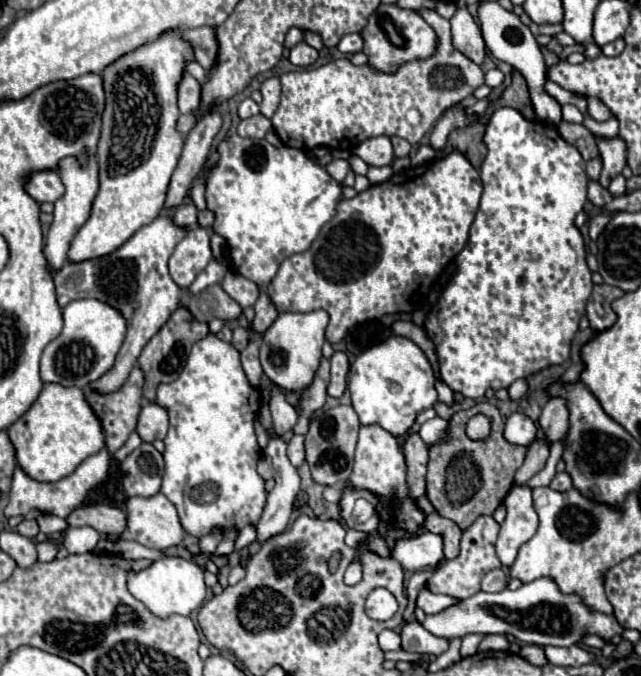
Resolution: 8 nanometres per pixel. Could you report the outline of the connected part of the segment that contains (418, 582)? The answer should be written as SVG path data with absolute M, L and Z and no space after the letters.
M425 570L425 572L415 572L413 576L408 581L407 586L407 597L408 597L408 605L403 613L403 619L405 622L411 620L414 609L416 607L416 598L420 592L420 590L425 586L425 582L429 580L429 576L433 574L433 570Z

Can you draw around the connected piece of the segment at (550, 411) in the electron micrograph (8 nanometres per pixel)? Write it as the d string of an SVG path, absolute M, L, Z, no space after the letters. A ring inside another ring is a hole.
M549 398L547 406L543 408L543 414L539 418L539 426L541 426L541 430L545 432L545 436L547 436L547 440L551 444L559 442L567 432L567 408L565 408L565 402L559 400L559 398Z

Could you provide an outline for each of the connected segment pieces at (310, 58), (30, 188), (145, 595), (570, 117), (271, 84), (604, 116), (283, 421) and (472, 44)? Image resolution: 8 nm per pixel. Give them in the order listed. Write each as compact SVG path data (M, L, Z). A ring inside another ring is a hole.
M301 42L301 44L297 44L297 46L291 48L289 60L295 66L309 66L309 64L313 64L317 60L317 56L319 56L319 52L315 48L311 48L309 44Z
M37 172L27 182L27 192L41 204L41 202L57 202L65 188L57 172Z
M165 556L161 560L155 560L151 562L149 568L143 568L139 572L131 570L127 574L127 588L137 600L141 600L159 618L169 618L173 614L189 616L193 610L197 610L203 604L207 596L203 570L195 562L185 558L175 558L175 556Z
M565 104L565 106L563 106L563 120L583 124L583 114L581 114L581 110L579 110L577 106L573 106L573 104Z
M277 76L267 78L261 84L261 94L263 94L263 102L261 102L261 114L271 118L279 106L279 98L281 98L281 82Z
M573 92L575 96L583 96L585 100L587 100L587 112L589 112L589 116L593 118L593 120L597 120L597 122L605 122L605 120L609 120L613 114L611 114L611 110L599 100L599 98L595 98L595 96L585 96L585 94L579 94L579 92Z
M271 386L269 388L269 408L271 408L271 416L273 416L273 424L275 424L275 432L279 434L285 434L285 432L291 432L299 420L295 408L285 400L285 394L277 388L277 386Z
M459 6L457 14L451 18L451 34L453 34L453 46L461 54L465 54L479 66L485 62L487 52L485 52L485 42L481 38L481 30L465 6Z

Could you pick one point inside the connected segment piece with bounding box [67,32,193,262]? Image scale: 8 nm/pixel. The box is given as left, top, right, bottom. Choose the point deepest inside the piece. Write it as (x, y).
(139, 148)

